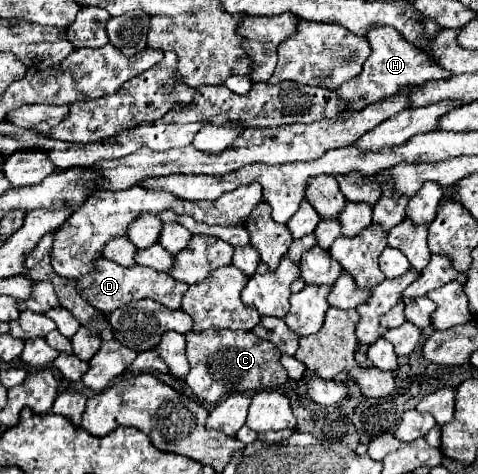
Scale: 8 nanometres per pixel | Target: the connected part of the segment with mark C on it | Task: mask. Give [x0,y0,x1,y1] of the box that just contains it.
[186,330,288,404]

